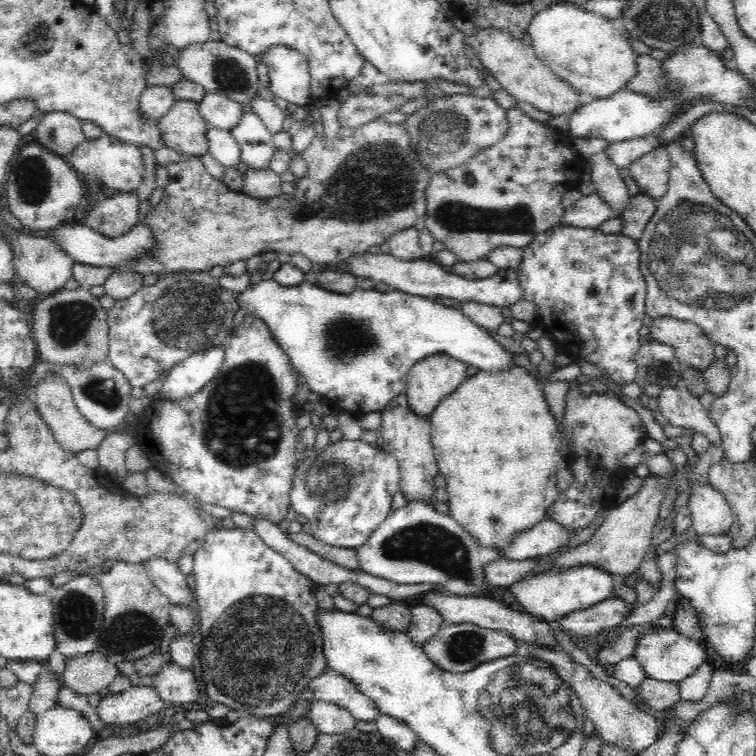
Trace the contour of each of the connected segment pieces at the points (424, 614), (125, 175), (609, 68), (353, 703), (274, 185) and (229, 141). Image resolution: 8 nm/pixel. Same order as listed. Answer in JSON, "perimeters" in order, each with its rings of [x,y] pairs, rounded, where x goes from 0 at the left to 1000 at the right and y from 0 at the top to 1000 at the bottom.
{"perimeters":[[[[548,800],[544,806],[544,823],[537,839],[548,852],[558,854],[587,827],[582,811],[570,802]]],[[[136,176],[128,184],[116,185],[103,193],[93,206],[85,209],[108,234],[120,243],[134,243],[157,253],[180,253],[189,242],[188,198],[177,190],[168,190],[149,180]]],[[[738,3],[728,11],[720,11],[701,25],[697,41],[704,52],[708,73],[717,85],[726,87],[735,101],[757,112],[774,131],[806,128],[815,120],[827,118],[827,111],[841,98],[843,70],[833,61],[835,56],[825,49],[824,41],[813,29],[776,16],[765,5]]],[[[434,884],[414,897],[406,907],[414,918],[414,926],[438,930],[463,940],[474,952],[495,955],[501,939],[496,929],[479,918],[464,899]]],[[[356,220],[345,224],[328,222],[321,230],[319,253],[333,262],[356,263],[373,254],[372,243],[370,231],[365,230]]],[[[274,165],[272,183],[276,204],[286,210],[286,214],[291,214],[298,222],[313,222],[319,212],[317,196],[306,179],[306,173]]]]}

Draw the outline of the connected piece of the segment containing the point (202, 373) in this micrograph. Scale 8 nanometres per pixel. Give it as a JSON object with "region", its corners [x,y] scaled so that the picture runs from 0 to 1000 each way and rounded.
{"region":[[[284,458],[235,479],[224,491],[206,528],[233,529],[261,521],[291,491],[299,458]]]}

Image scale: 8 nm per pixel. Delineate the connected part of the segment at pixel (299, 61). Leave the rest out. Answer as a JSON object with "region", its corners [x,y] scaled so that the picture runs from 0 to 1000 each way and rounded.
{"region":[[[374,58],[344,73],[354,93],[354,119],[362,130],[403,140],[410,136],[409,85],[405,75]]]}

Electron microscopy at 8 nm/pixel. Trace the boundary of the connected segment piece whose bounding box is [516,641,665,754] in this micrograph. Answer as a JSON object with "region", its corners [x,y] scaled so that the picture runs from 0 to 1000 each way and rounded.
{"region":[[[683,848],[685,856],[698,857],[702,870],[718,873],[728,877],[738,889],[738,894],[751,905],[765,922],[774,950],[779,950],[787,960],[787,968],[799,983],[817,985],[828,993],[839,993],[847,997],[857,989],[877,967],[878,955],[869,952],[865,947],[852,943],[836,929],[825,923],[807,903],[788,898],[778,885],[762,877],[745,858],[733,856],[712,856],[693,848]]]}

